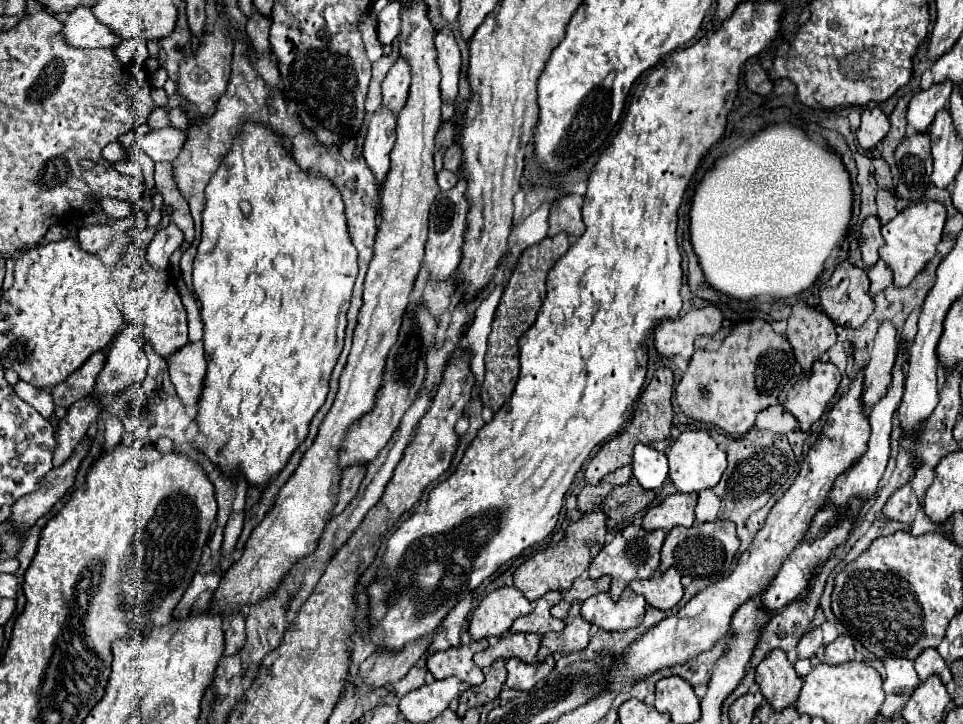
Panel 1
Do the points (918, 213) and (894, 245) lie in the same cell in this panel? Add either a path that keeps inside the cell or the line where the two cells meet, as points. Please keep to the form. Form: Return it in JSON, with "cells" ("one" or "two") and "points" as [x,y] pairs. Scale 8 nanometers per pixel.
{"cells":"one","points":[[898,233]]}

